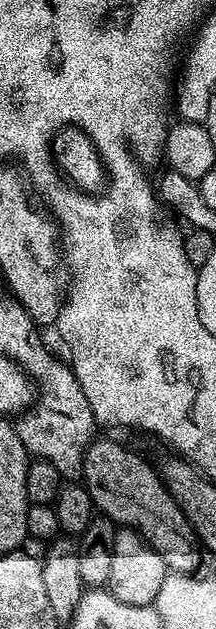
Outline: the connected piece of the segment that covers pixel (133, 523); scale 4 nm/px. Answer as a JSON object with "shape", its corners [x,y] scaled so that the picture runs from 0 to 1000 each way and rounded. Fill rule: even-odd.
{"shape":[[[426,701],[403,712],[403,720],[384,723],[384,752],[375,755],[412,789],[440,798],[444,812],[472,822],[509,824],[537,838],[625,844],[681,866],[718,873],[727,884],[745,884],[745,890],[764,890],[778,908],[898,914],[917,908],[903,905],[921,900],[926,870],[889,860],[894,838],[866,831],[866,822],[847,819],[838,808],[801,795],[801,789],[736,757],[731,746],[713,739],[694,741],[653,723],[583,715],[551,703],[458,701]]]}

